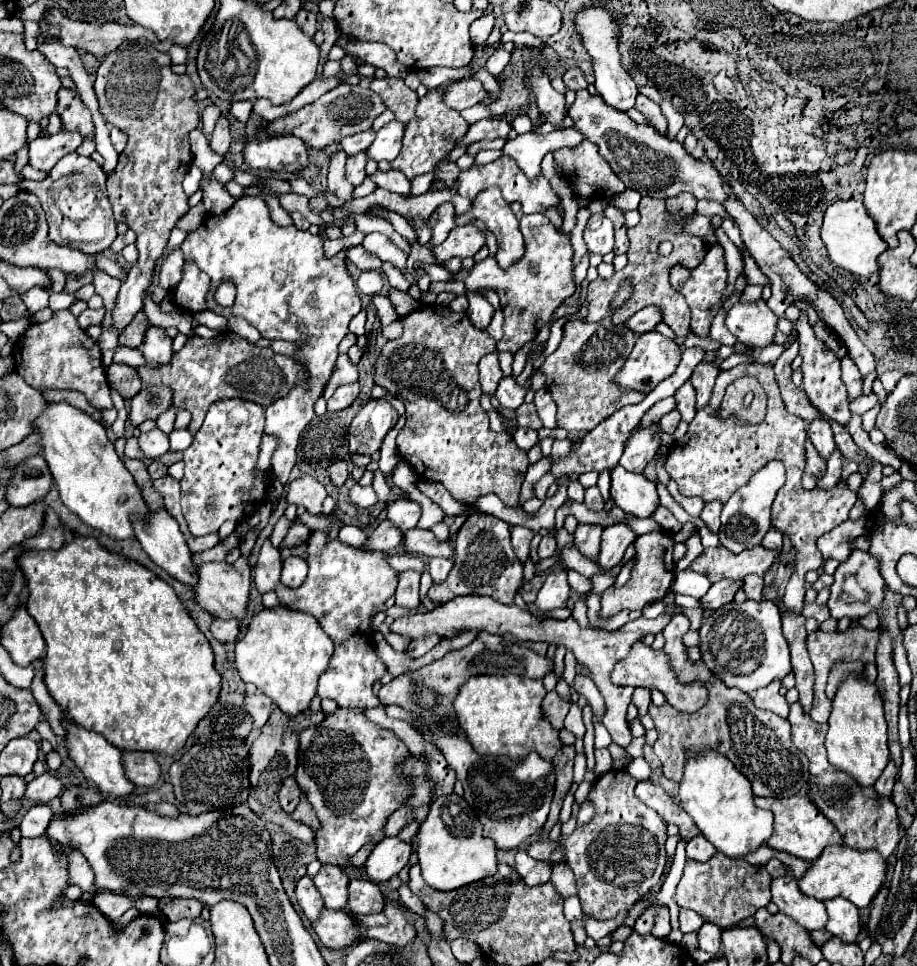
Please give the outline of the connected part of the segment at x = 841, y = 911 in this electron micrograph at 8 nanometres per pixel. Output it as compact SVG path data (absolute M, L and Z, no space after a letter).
M834 898L824 902L828 908L828 924L826 930L832 936L838 936L844 944L856 944L860 936L860 912L852 902L844 898Z

